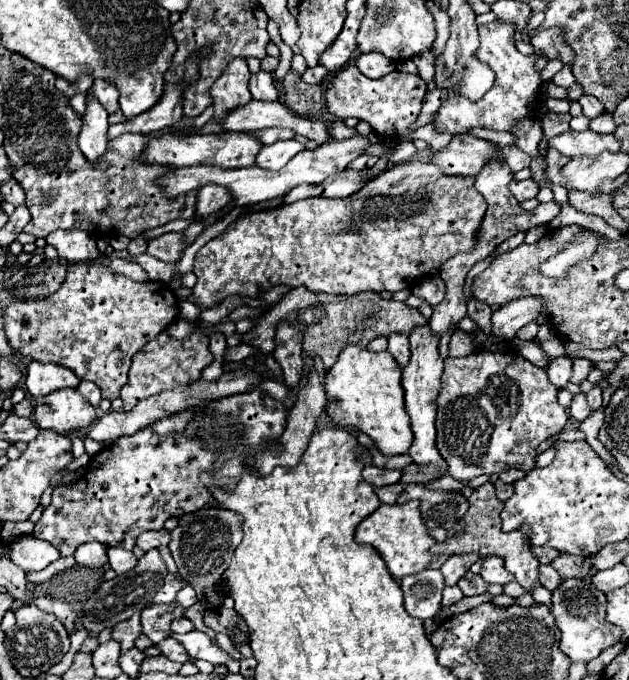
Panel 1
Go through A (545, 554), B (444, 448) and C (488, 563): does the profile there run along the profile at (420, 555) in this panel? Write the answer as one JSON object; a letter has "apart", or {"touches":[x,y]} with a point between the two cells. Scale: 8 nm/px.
{"A":"apart","B":"apart","C":"apart"}

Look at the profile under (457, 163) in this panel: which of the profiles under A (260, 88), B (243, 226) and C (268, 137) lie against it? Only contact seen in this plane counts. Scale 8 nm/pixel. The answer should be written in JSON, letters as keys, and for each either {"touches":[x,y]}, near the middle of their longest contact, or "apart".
{"A":"apart","B":{"touches":[448,173]},"C":"apart"}

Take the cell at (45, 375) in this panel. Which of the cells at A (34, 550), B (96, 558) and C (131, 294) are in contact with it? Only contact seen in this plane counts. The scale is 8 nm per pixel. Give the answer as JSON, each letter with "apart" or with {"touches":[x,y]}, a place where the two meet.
{"A":"apart","B":"apart","C":{"touches":[59,365]}}

